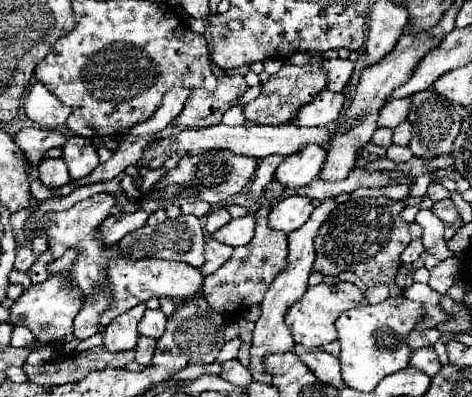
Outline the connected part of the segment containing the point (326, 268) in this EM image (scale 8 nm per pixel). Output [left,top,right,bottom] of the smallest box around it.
[313,198,423,286]

